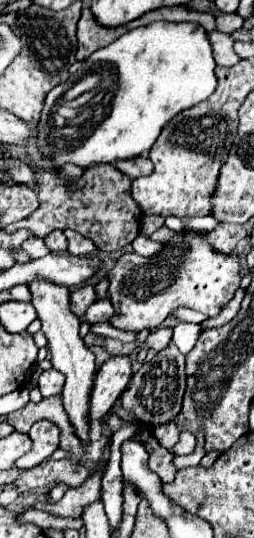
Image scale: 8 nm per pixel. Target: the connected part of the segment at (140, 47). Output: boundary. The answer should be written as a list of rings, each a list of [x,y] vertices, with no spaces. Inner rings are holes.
[[[158,21],[158,23],[150,23],[150,25],[146,25],[146,27],[138,27],[138,29],[134,29],[134,31],[128,31],[126,35],[122,35],[120,39],[116,39],[114,43],[110,43],[108,47],[94,51],[94,53],[82,63],[82,75],[90,75],[90,73],[100,71],[100,73],[96,73],[96,75],[102,77],[102,85],[100,85],[94,93],[90,93],[90,95],[86,97],[86,101],[82,101],[82,107],[78,109],[78,115],[76,115],[74,119],[66,121],[66,137],[58,137],[58,135],[52,137],[52,131],[58,131],[58,129],[54,127],[54,119],[52,119],[52,115],[54,115],[54,111],[56,111],[54,107],[56,107],[60,101],[64,101],[64,99],[60,97],[60,85],[48,93],[46,105],[44,105],[42,115],[40,115],[40,121],[38,121],[38,125],[36,125],[36,129],[38,129],[36,147],[40,149],[40,155],[46,157],[46,159],[50,159],[56,169],[62,167],[64,163],[74,163],[74,165],[78,165],[78,167],[82,167],[82,169],[88,169],[88,167],[94,167],[94,165],[100,165],[100,163],[114,163],[114,161],[120,161],[120,159],[134,159],[134,157],[138,157],[138,155],[150,151],[150,147],[152,147],[154,141],[158,139],[162,127],[164,127],[176,113],[180,113],[180,111],[184,111],[184,109],[188,109],[188,107],[192,107],[192,105],[196,105],[196,103],[200,103],[200,101],[204,101],[204,99],[208,99],[208,97],[212,95],[212,91],[214,91],[214,87],[216,87],[216,83],[218,83],[218,79],[216,79],[216,75],[214,75],[214,67],[216,67],[216,63],[214,63],[214,57],[212,57],[212,47],[210,47],[208,35],[206,35],[196,23],[166,23],[166,21]],[[100,67],[102,67],[102,69],[104,69],[104,67],[112,69],[112,77],[104,77],[104,71],[100,71]]]

